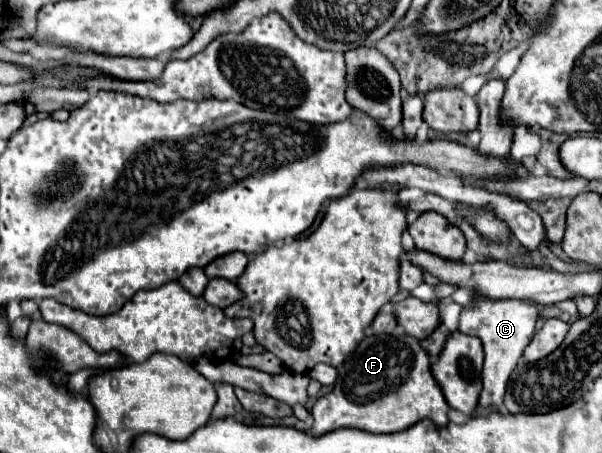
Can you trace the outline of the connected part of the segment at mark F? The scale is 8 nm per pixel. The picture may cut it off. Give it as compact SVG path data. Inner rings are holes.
M402 330L364 338L358 348L346 358L346 368L340 370L334 390L316 400L312 408L312 434L320 436L334 428L358 428L366 432L400 432L416 422L430 418L438 426L448 424L448 404L438 382L432 378L432 362L420 342ZM368 400L368 402L352 402Z

